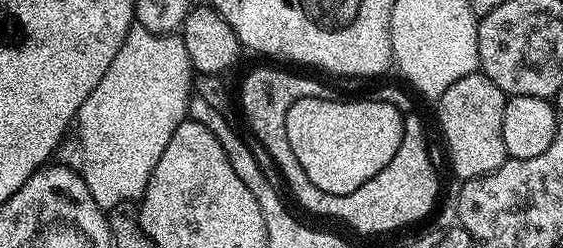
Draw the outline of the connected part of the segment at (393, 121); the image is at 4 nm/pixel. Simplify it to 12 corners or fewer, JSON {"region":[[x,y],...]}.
{"region":[[305,97],[285,137],[317,189],[344,195],[393,161],[404,112]]}

